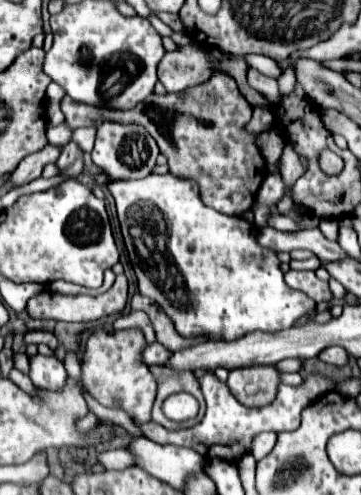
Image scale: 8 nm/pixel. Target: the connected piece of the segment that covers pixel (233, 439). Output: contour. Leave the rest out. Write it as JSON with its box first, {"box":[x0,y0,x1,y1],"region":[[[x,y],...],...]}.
{"box":[138,373,332,461],"region":[[[204,373],[204,377],[198,379],[202,395],[206,399],[206,415],[204,419],[190,427],[190,429],[182,429],[182,431],[168,431],[162,425],[148,421],[148,423],[138,423],[138,429],[142,431],[144,437],[148,437],[154,443],[160,445],[180,445],[180,447],[190,447],[194,451],[198,451],[206,461],[212,459],[224,459],[224,461],[240,461],[244,455],[250,455],[250,447],[252,441],[258,433],[262,431],[294,431],[300,425],[300,411],[314,403],[318,397],[326,395],[328,391],[332,391],[332,381],[318,377],[318,375],[308,375],[302,387],[290,387],[290,385],[280,385],[278,389],[278,397],[276,401],[272,401],[270,405],[262,407],[262,409],[250,409],[244,407],[236,401],[236,397],[230,393],[228,385],[222,383],[214,373]]]}

